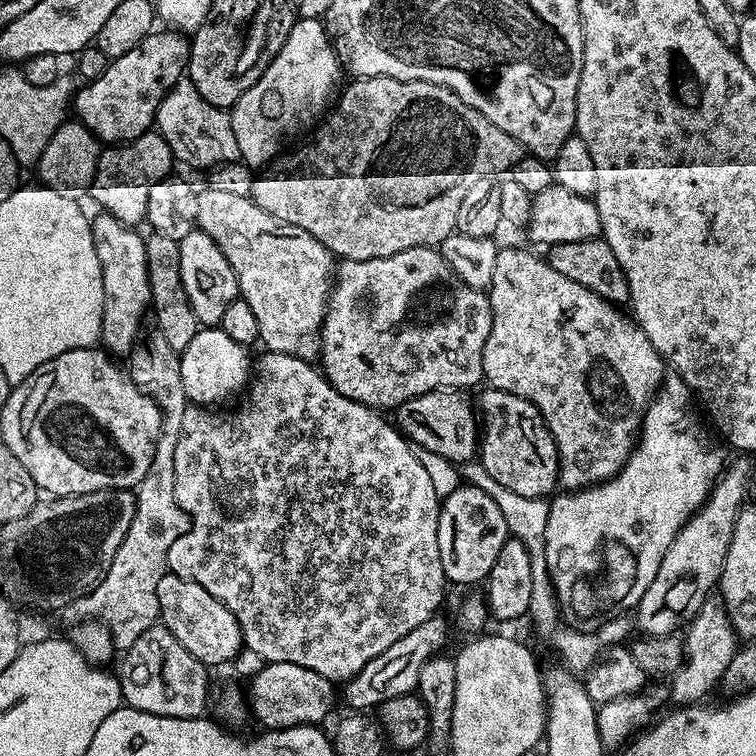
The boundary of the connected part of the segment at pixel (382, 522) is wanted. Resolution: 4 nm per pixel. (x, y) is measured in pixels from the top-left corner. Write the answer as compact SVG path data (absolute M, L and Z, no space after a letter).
M264 350L261 353L260 361L257 364L255 361L254 367L251 369L250 383L246 388L248 401L241 406L240 412L234 413L233 416L215 416L212 413L215 411L209 410L207 407L189 406L182 417L181 436L178 438L178 446L174 450L174 494L176 495L178 506L188 515L190 523L188 529L174 542L174 546L170 546L168 572L178 578L198 582L198 586L202 586L202 590L214 594L214 598L218 598L218 602L222 602L222 606L226 606L226 610L230 610L230 614L234 614L234 618L239 622L240 632L244 635L243 647L254 650L267 663L290 662L294 666L306 666L306 670L314 670L314 674L322 674L330 681L347 682L351 676L356 676L362 670L362 666L366 666L366 662L370 662L370 658L378 658L378 654L382 654L382 650L390 650L390 646L394 646L394 642L398 642L398 638L410 634L410 630L414 630L414 626L422 626L422 622L426 622L426 618L437 615L441 611L440 603L444 600L444 587L446 587L444 571L442 570L442 558L438 554L438 518L440 517L442 500L441 497L437 496L434 485L430 483L430 474L426 474L426 469L422 467L422 462L418 462L416 448L405 437L400 435L400 431L396 429L395 424L389 422L385 417L384 421L380 417L383 415L377 409L369 408L366 404L359 404L357 400L351 400L343 396L328 381L323 371L307 360L282 354L281 352Z

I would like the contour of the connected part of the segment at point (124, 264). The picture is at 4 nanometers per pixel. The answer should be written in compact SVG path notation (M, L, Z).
M107 214L99 215L93 215L91 222L104 287L104 317L100 338L103 347L113 357L128 358L141 339L140 327L144 324L144 315L147 312L149 315L152 302L145 237L139 236L135 227L118 222L118 218Z

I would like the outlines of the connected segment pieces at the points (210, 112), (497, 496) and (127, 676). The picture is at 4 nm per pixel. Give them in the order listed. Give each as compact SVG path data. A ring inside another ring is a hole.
M181 78L162 98L156 111L155 131L170 146L173 157L192 168L212 168L223 160L236 160L240 155L234 138L231 115L225 109L210 106L191 80Z
M478 460L465 461L461 465L460 473L467 483L472 484L475 488L485 490L486 494L489 494L494 502L497 502L498 508L506 520L509 533L526 546L527 552L530 554L531 573L533 575L533 589L528 607L529 621L534 622L538 631L548 632L549 638L554 640L555 648L560 651L561 658L573 668L569 668L573 673L583 673L596 663L598 657L605 650L629 639L628 631L633 631L634 620L628 614L617 614L603 621L599 626L596 626L600 628L594 629L593 632L578 632L562 622L557 622L558 614L560 615L559 597L556 595L552 578L548 573L549 564L545 552L546 524L549 522L551 510L551 505L547 499L543 497L538 499L525 498L516 494L514 490L507 489L502 483L495 481Z
M154 626L134 642L123 653L124 665L118 671L120 689L124 695L123 703L150 714L170 718L203 717L204 707L208 704L209 669L170 630Z

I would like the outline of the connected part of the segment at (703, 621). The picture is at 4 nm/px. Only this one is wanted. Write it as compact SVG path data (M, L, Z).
M710 598L698 610L698 614L687 621L686 629L688 633L683 633L682 639L684 643L684 661L677 669L675 675L671 677L672 682L672 700L676 706L691 706L697 702L703 701L704 695L711 690L712 687L719 685L723 681L726 674L726 666L730 666L730 658L734 658L734 654L738 650L738 637L735 628L732 627L728 612L724 609L724 602L719 598Z

